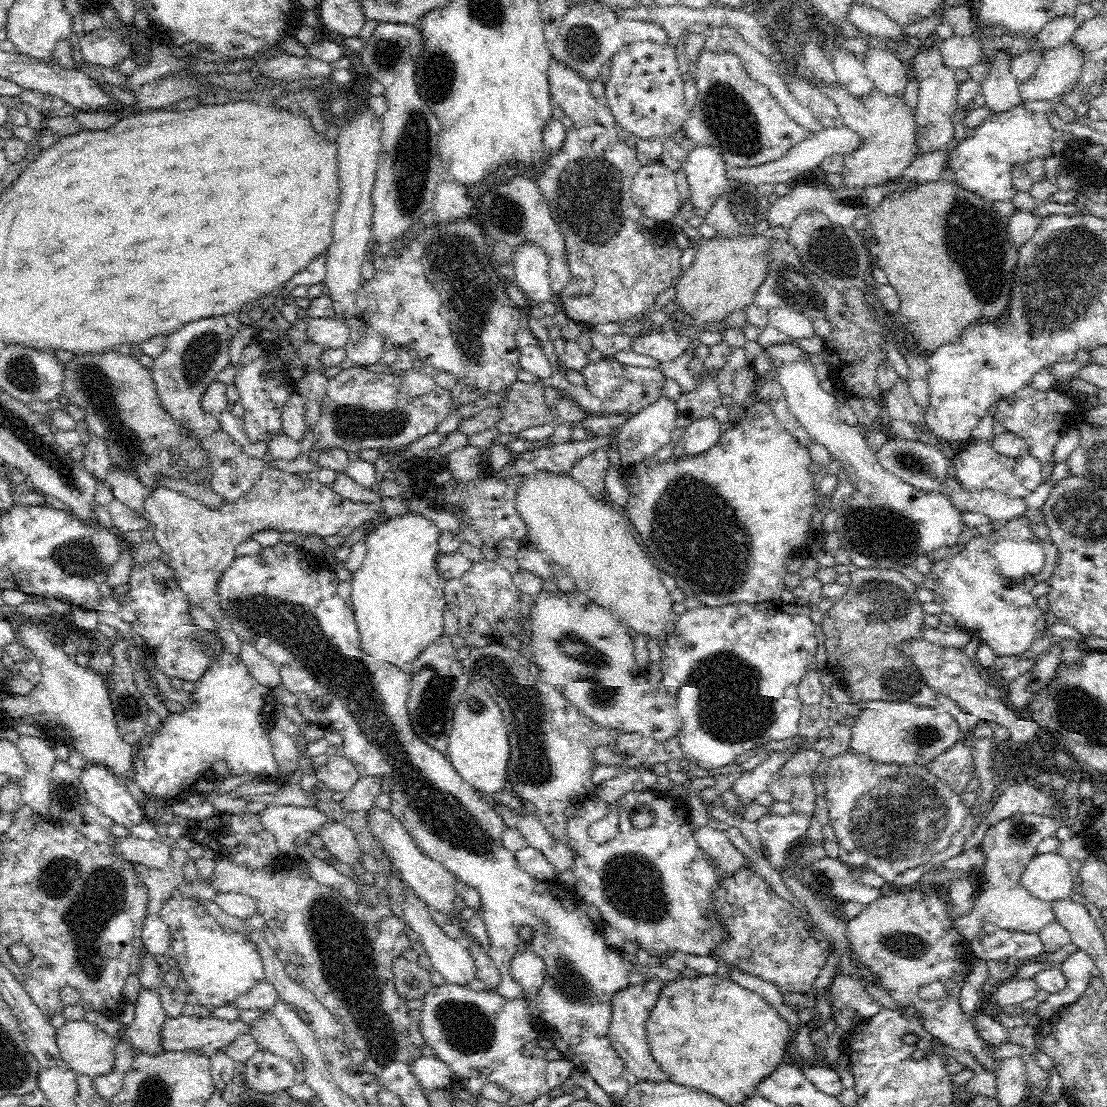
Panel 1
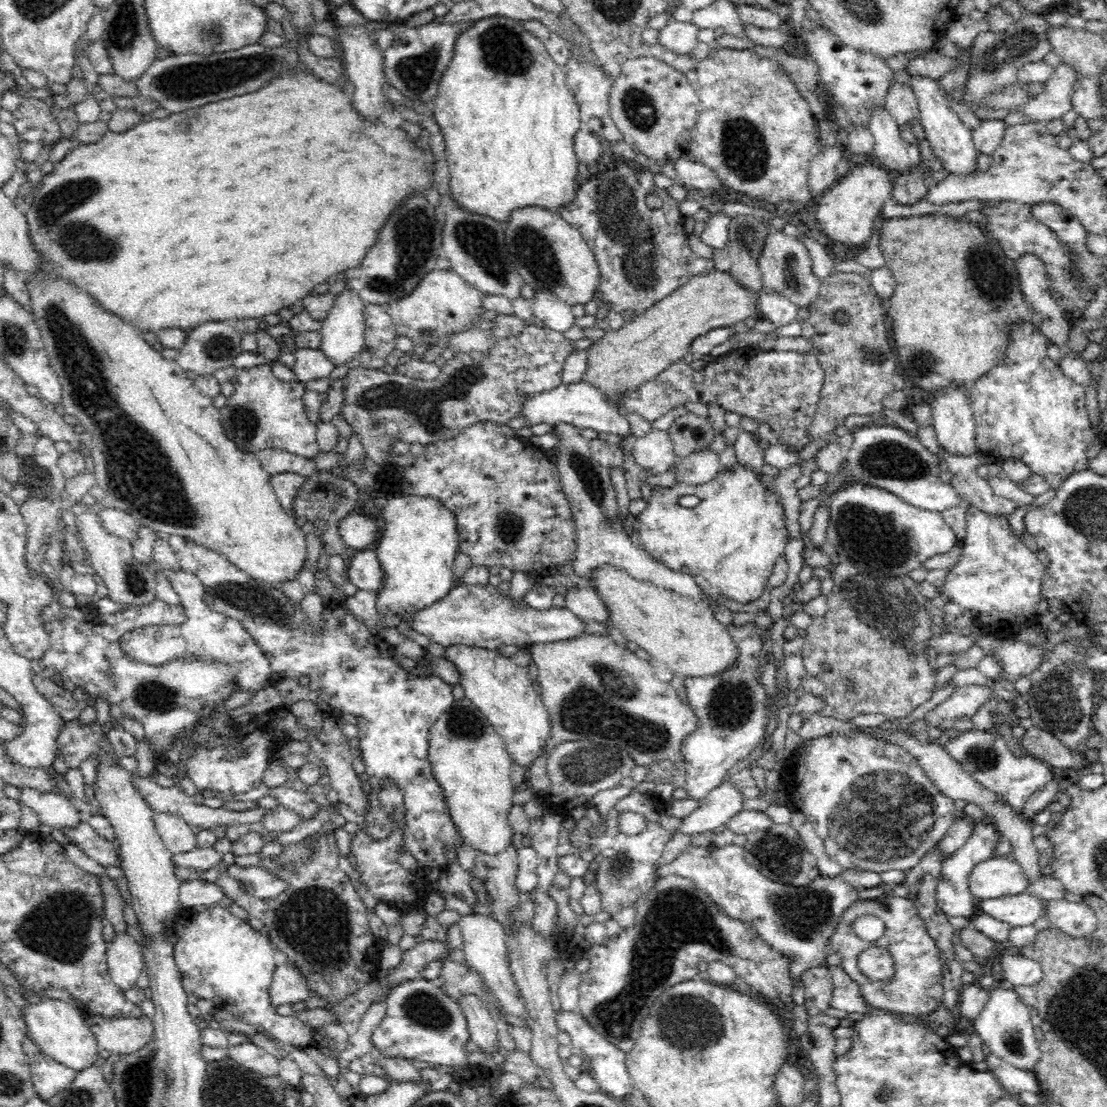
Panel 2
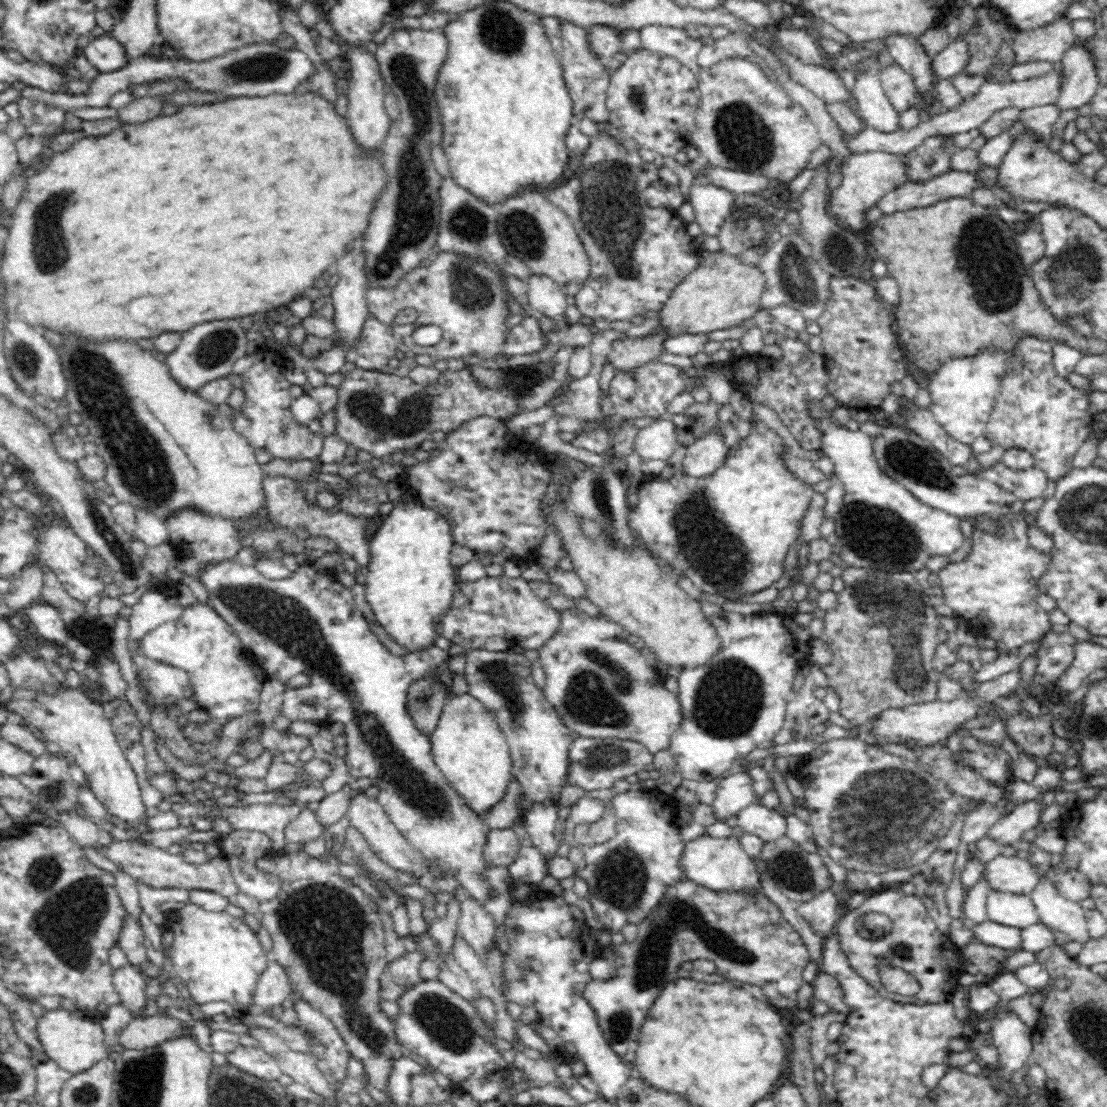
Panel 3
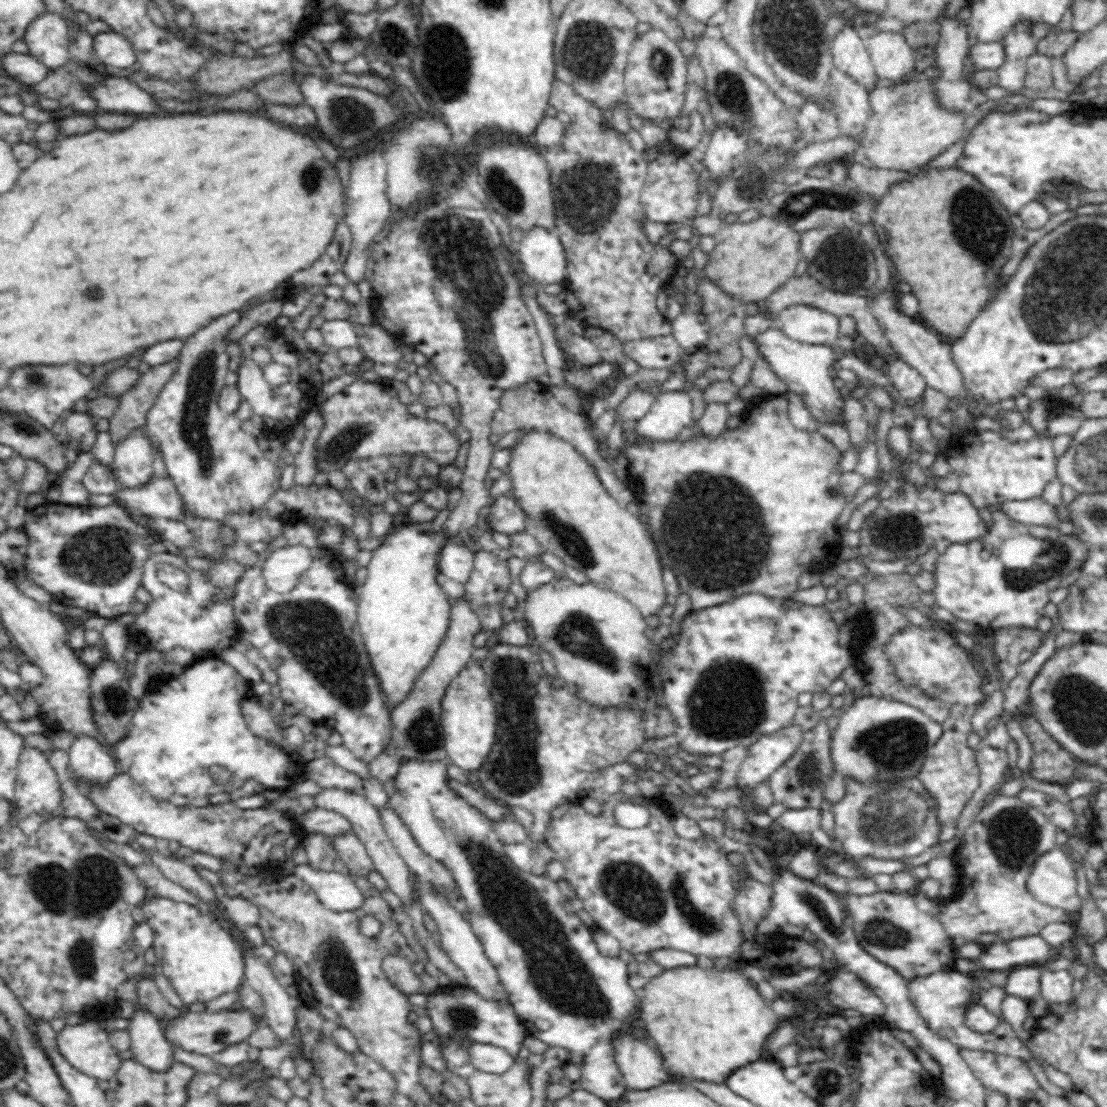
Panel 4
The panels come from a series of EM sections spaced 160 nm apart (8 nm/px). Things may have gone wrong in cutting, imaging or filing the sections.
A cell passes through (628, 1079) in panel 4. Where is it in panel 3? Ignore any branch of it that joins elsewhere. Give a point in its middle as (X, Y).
(745, 935)

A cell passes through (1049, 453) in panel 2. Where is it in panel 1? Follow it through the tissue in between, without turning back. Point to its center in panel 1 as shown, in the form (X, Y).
(1041, 418)

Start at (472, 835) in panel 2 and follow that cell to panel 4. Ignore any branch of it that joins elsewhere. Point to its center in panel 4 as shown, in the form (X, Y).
(469, 720)

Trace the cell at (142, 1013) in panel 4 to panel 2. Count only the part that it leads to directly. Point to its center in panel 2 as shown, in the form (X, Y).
(125, 959)

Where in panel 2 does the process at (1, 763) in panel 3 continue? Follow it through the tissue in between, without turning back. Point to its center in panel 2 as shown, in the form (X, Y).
(35, 748)

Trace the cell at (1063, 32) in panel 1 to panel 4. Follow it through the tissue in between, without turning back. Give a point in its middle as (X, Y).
(1088, 12)

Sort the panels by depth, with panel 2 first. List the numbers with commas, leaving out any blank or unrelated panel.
2, 3, 1, 4

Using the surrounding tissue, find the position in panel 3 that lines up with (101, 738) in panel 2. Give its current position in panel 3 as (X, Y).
(101, 738)

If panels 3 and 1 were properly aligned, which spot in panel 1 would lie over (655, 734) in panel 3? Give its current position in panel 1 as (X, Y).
(664, 735)

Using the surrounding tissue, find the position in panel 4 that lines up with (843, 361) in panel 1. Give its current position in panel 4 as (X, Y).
(852, 362)

